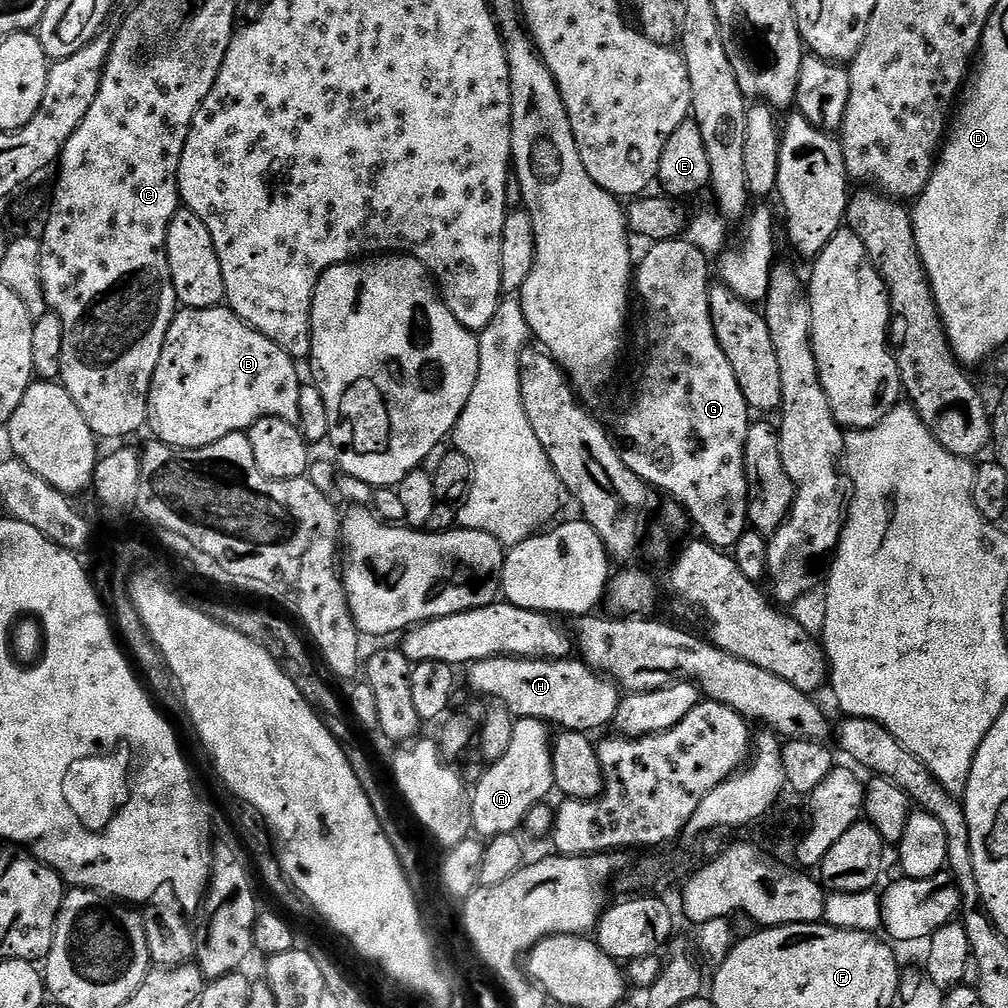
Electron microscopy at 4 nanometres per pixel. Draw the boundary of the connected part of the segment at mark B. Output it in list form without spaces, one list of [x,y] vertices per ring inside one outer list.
[[[184,308],[177,311],[166,342],[158,370],[148,395],[147,427],[157,441],[172,448],[205,448],[235,432],[247,433],[262,418],[277,416],[299,425],[298,394],[302,387],[297,361],[270,338],[251,328],[232,313],[231,308]]]

